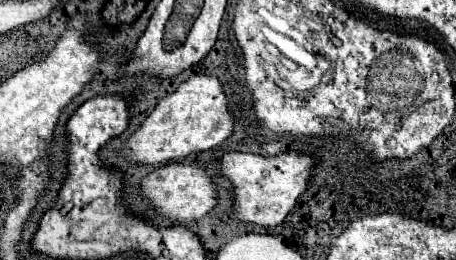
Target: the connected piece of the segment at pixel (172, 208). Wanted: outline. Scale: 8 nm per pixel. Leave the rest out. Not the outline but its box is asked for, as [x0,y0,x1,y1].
[141,162,219,222]

